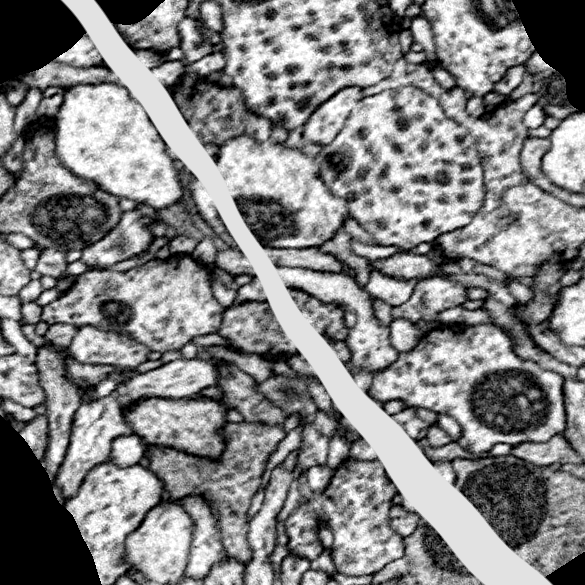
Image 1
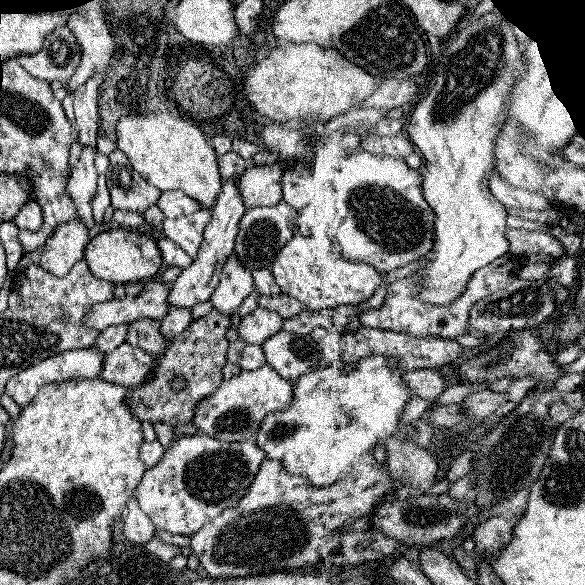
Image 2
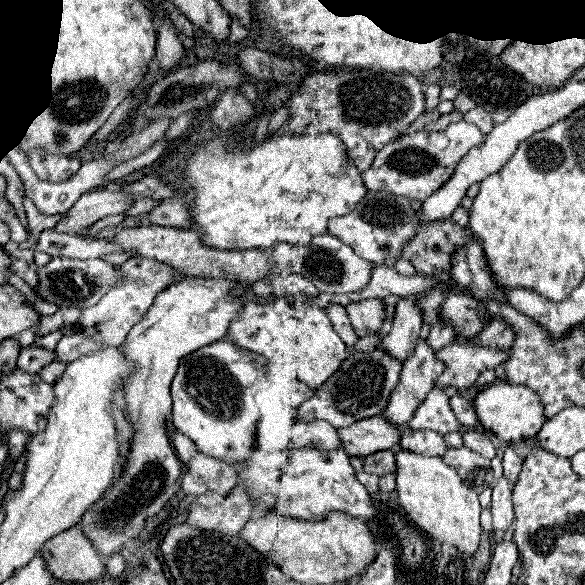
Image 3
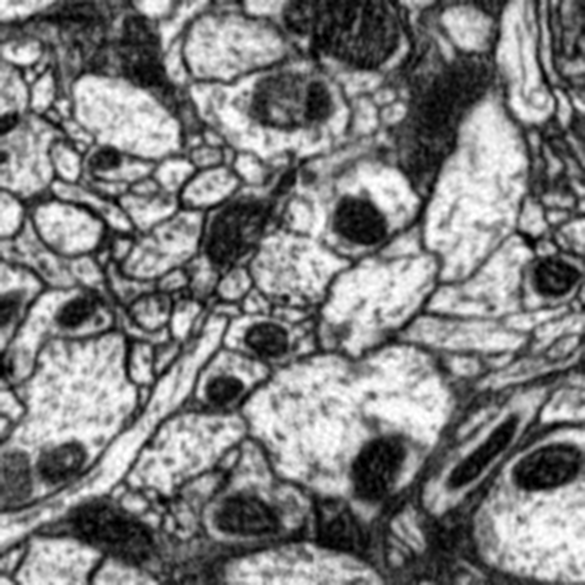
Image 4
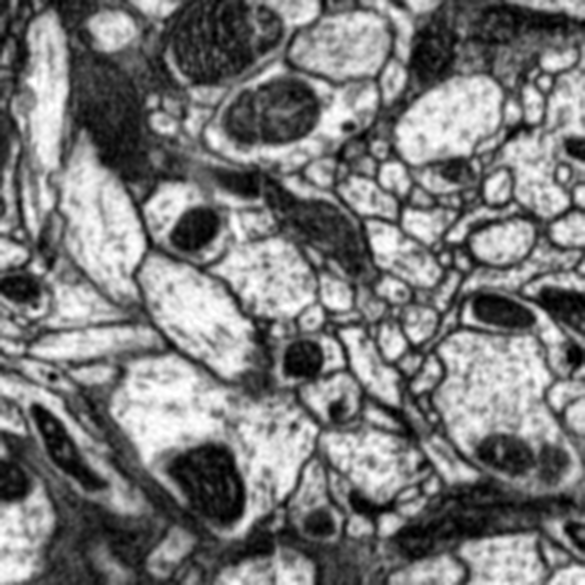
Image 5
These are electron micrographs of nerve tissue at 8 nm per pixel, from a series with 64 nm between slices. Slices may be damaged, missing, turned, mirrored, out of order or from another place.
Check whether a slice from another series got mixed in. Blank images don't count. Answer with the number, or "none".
1

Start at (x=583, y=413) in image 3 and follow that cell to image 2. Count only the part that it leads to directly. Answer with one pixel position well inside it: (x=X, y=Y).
(x=64, y=246)

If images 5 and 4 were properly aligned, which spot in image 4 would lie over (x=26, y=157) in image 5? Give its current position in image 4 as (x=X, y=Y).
(x=545, y=144)

